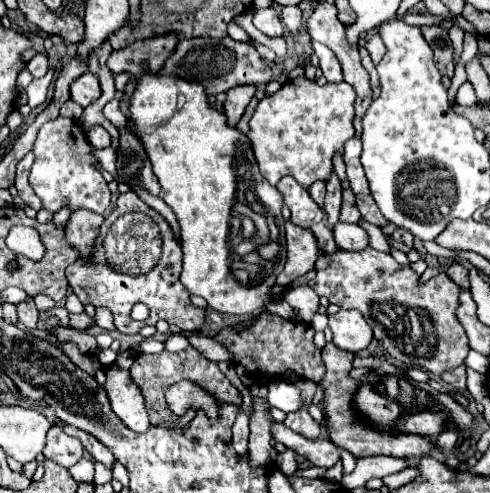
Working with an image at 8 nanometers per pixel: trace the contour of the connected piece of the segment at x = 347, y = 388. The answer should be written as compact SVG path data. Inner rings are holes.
M328 342L322 348L322 360L326 364L326 374L320 380L320 386L324 390L324 398L322 398L320 406L324 412L322 426L328 430L330 442L348 450L354 458L366 458L366 456L378 456L378 454L386 454L386 456L394 456L394 458L420 458L420 456L432 452L436 448L436 440L428 440L428 436L392 436L388 432L378 432L374 428L366 430L368 424L362 424L362 428L360 428L360 420L356 420L356 408L352 408L352 396L354 396L356 388L360 388L362 380L350 378L352 358L354 358L352 352L344 352L344 350L336 348L334 342Z

